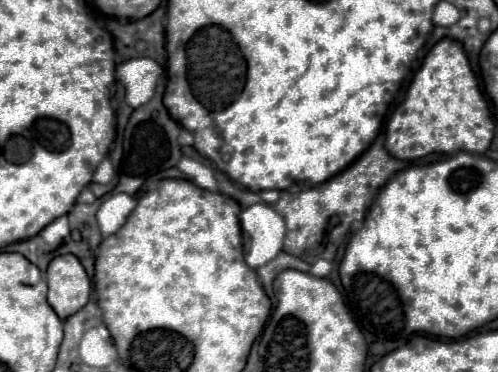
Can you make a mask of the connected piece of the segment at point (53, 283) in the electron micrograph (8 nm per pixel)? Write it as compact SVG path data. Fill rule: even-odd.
M74 254L56 256L46 270L48 280L48 304L58 318L66 320L86 306L91 293L91 280Z

